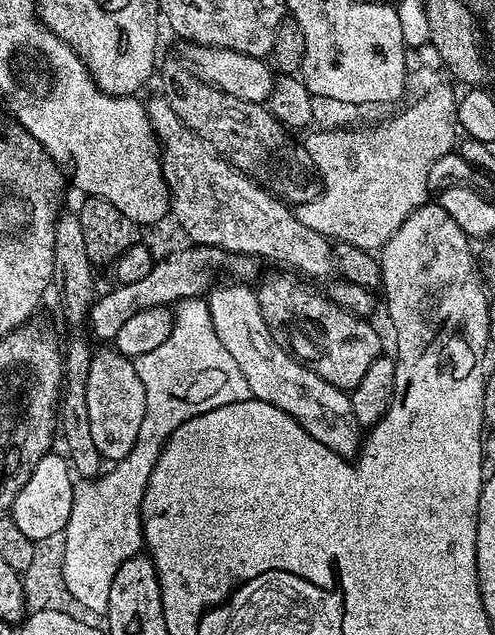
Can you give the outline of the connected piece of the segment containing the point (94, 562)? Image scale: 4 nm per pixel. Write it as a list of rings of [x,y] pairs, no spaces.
[[[203,297],[180,299],[174,308],[171,332],[165,337],[165,341],[161,341],[157,349],[138,356],[134,364],[137,377],[141,377],[141,385],[145,385],[145,417],[141,417],[137,441],[133,441],[133,449],[129,449],[124,459],[108,466],[111,467],[108,471],[106,468],[98,477],[74,484],[72,512],[69,513],[67,527],[62,530],[65,537],[62,563],[65,589],[73,595],[74,600],[103,615],[107,614],[109,589],[113,589],[113,577],[117,577],[117,569],[144,550],[143,518],[140,517],[139,510],[143,504],[147,482],[151,479],[153,465],[157,463],[157,457],[166,445],[168,437],[182,423],[201,413],[209,413],[209,409],[252,398],[249,381],[245,381],[241,365],[237,365],[225,345],[217,341],[217,333],[209,317],[207,300]]]

